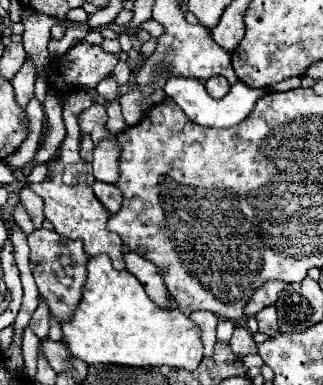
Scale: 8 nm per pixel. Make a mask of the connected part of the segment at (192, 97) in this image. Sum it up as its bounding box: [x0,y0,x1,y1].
[165,77,267,127]

